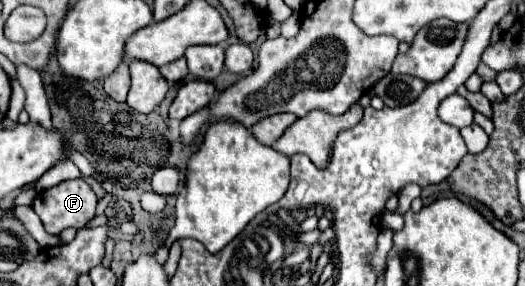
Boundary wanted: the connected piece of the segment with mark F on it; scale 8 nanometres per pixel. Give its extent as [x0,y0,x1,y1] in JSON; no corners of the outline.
[32,178,96,234]

